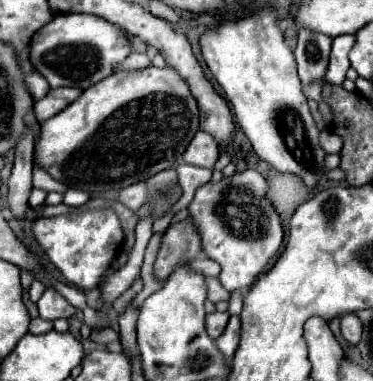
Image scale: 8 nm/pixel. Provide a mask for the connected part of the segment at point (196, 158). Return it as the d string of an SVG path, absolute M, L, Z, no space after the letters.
M198 131L192 139L192 143L188 145L188 149L184 151L184 161L190 165L196 165L196 167L212 169L218 155L220 155L220 147L216 145L214 137L208 135L206 131Z

